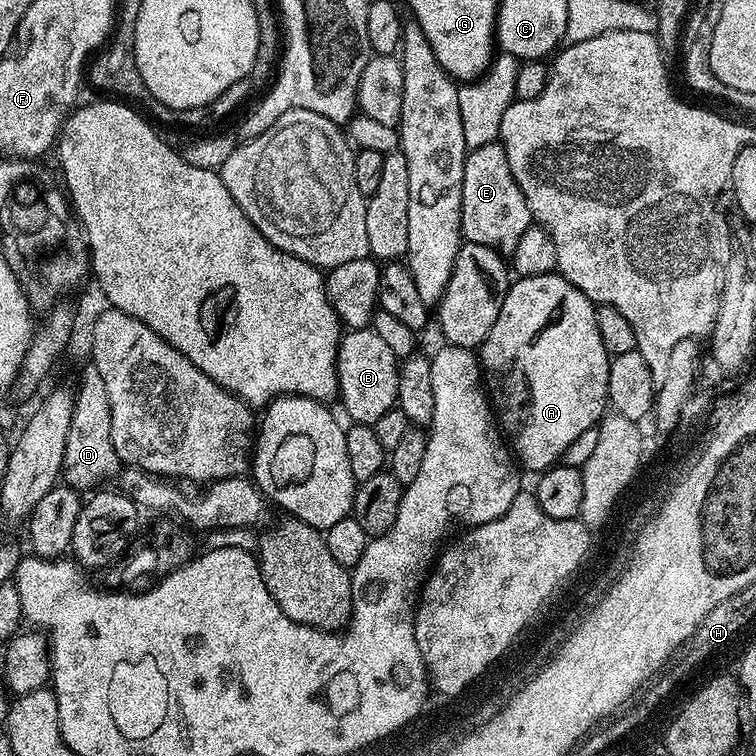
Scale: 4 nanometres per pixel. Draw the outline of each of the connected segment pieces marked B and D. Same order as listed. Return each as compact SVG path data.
M370 326L345 331L340 337L336 355L338 374L338 404L344 407L352 424L376 425L378 418L397 407L398 370L400 365L394 350Z
M85 363L80 372L80 389L74 392L74 414L70 418L70 434L66 434L63 483L77 490L96 490L107 480L115 481L122 465L110 438L110 394L106 382L94 363Z

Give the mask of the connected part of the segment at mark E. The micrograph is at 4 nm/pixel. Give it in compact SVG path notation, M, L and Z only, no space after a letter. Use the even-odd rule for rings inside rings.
M498 142L471 149L462 174L462 236L467 243L490 246L495 252L510 254L518 238L533 227L534 221L526 198L510 174L504 148Z

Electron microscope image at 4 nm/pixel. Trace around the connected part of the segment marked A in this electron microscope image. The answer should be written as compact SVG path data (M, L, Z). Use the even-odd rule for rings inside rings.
M559 271L522 276L509 283L502 310L498 310L498 322L494 322L490 334L480 345L478 359L498 427L515 459L523 467L525 464L532 474L553 467L574 438L599 425L609 407L610 357L606 346L602 346L602 334L598 334L596 305Z

